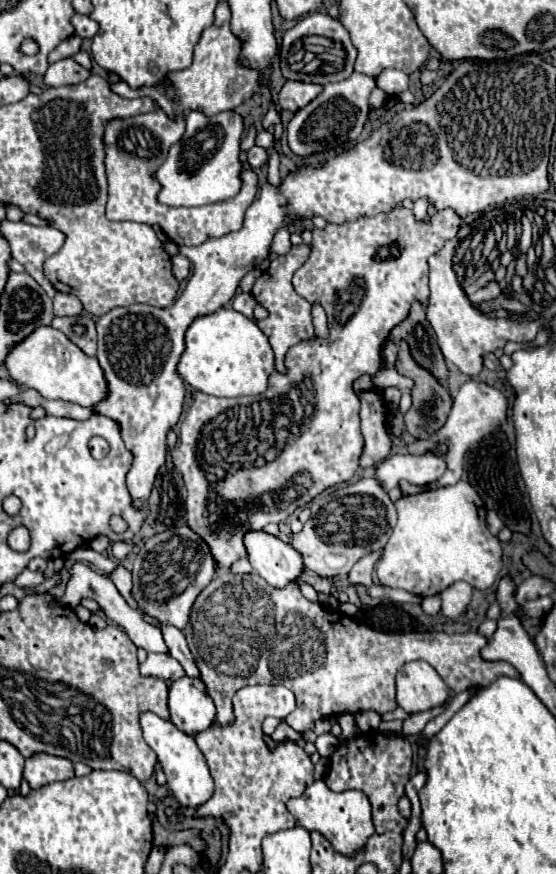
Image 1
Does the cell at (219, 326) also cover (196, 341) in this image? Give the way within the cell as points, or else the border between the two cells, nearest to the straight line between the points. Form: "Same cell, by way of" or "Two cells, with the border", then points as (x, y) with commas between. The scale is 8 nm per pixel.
Same cell, by way of (208, 335)

